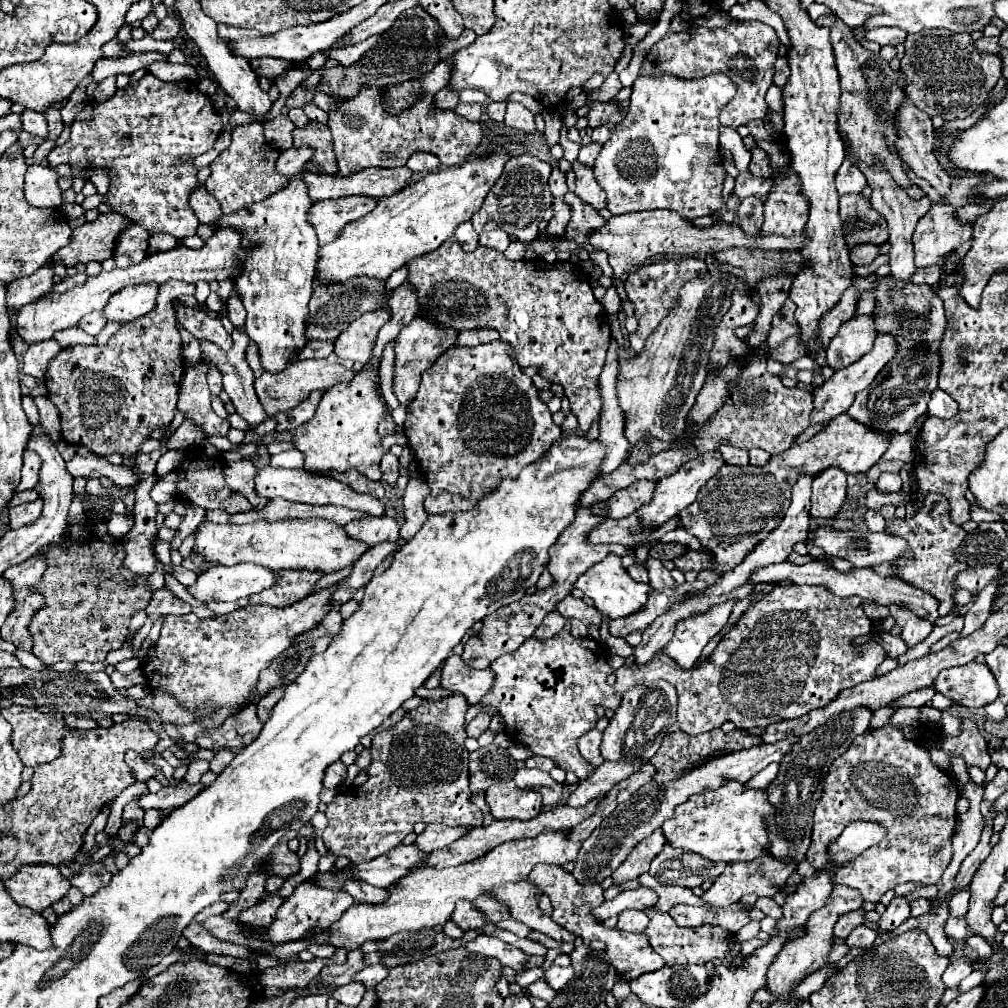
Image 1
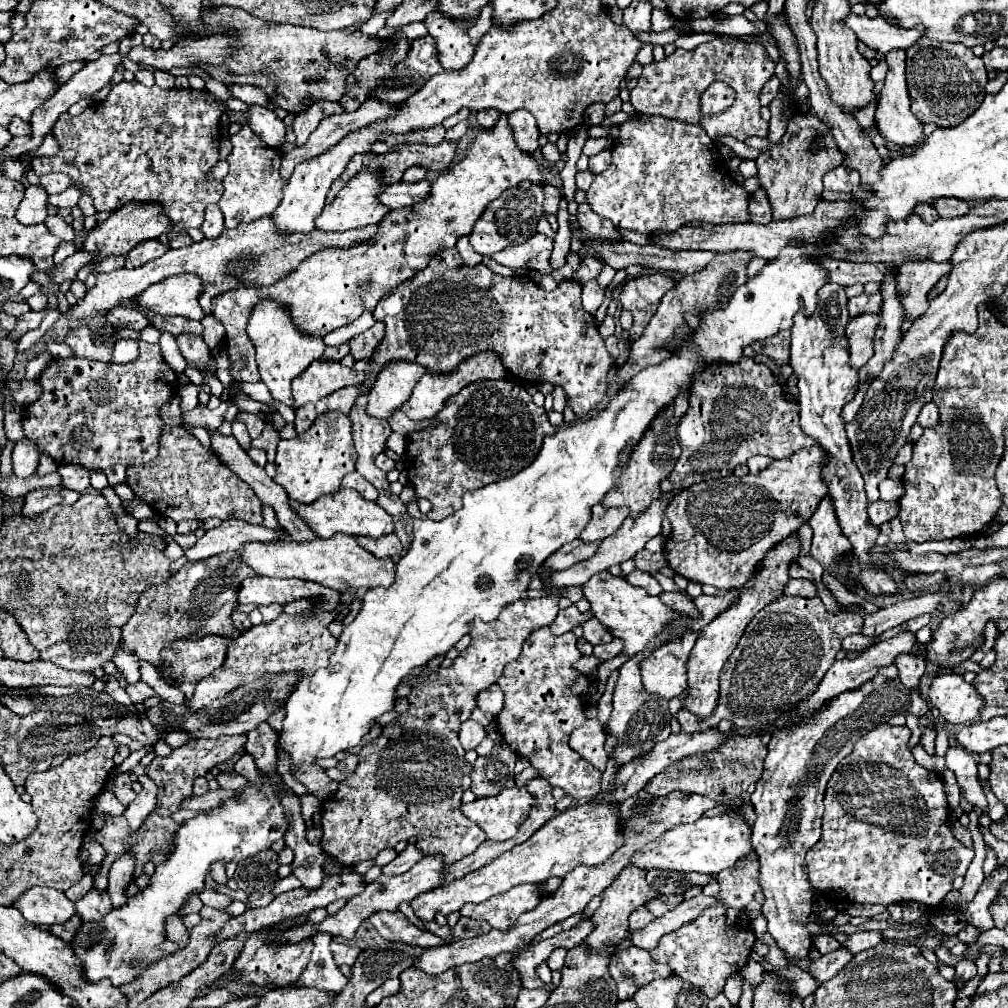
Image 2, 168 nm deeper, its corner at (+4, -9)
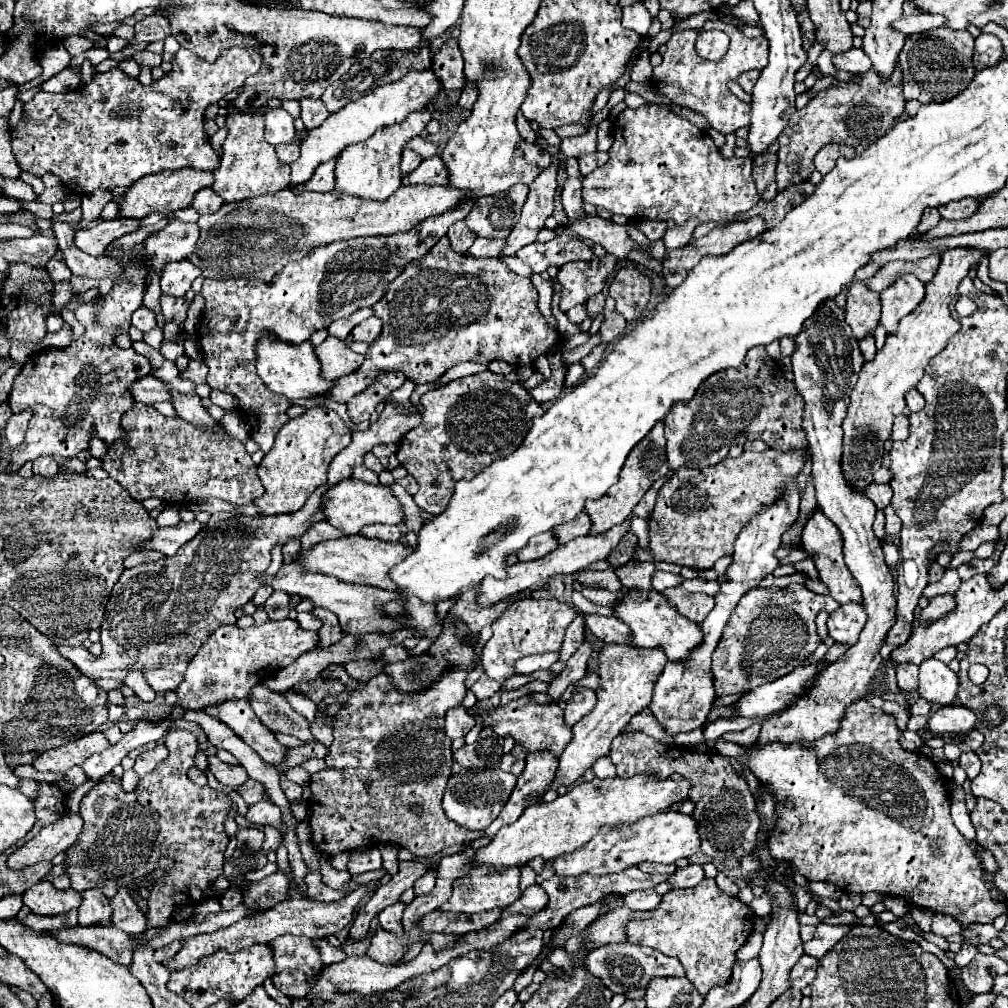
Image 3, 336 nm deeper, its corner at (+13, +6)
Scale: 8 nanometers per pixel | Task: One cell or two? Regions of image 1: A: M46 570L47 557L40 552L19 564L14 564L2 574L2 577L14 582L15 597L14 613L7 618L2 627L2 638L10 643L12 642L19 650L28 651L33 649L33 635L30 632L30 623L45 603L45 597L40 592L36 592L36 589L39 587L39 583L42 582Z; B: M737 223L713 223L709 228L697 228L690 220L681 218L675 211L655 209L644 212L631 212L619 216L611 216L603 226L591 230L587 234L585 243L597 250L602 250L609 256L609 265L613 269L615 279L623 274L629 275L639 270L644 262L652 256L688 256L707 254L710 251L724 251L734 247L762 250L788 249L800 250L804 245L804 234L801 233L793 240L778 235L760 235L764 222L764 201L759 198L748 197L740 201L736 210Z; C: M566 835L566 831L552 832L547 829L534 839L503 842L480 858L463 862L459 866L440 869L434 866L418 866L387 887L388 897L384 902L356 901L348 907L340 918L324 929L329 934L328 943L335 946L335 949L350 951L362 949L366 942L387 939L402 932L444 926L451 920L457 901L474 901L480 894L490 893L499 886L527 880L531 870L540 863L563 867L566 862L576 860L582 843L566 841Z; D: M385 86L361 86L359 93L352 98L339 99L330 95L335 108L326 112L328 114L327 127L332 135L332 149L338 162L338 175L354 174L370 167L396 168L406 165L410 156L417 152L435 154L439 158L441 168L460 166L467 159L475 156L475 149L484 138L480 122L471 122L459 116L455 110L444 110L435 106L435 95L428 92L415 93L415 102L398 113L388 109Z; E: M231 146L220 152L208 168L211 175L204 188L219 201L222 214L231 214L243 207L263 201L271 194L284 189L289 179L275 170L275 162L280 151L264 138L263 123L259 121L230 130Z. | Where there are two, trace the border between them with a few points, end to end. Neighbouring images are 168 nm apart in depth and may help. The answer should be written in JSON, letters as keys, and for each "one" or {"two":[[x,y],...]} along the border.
{"A":"one","B":{"two":[[737,223],[739,229],[748,237],[759,235]]},"C":"one","D":"one","E":"one"}

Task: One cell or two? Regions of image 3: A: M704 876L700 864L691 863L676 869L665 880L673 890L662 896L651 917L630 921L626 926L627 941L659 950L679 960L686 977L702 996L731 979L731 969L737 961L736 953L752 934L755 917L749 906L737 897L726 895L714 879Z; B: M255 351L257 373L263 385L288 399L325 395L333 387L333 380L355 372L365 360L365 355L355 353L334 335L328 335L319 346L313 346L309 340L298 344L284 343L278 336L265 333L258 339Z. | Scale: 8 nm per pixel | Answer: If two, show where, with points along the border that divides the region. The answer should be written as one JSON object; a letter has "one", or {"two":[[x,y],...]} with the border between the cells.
{"A":{"two":[[704,877],[691,886],[673,889]]},"B":{"two":[[313,346],[314,355],[320,365],[320,374],[326,380],[332,381]]}}

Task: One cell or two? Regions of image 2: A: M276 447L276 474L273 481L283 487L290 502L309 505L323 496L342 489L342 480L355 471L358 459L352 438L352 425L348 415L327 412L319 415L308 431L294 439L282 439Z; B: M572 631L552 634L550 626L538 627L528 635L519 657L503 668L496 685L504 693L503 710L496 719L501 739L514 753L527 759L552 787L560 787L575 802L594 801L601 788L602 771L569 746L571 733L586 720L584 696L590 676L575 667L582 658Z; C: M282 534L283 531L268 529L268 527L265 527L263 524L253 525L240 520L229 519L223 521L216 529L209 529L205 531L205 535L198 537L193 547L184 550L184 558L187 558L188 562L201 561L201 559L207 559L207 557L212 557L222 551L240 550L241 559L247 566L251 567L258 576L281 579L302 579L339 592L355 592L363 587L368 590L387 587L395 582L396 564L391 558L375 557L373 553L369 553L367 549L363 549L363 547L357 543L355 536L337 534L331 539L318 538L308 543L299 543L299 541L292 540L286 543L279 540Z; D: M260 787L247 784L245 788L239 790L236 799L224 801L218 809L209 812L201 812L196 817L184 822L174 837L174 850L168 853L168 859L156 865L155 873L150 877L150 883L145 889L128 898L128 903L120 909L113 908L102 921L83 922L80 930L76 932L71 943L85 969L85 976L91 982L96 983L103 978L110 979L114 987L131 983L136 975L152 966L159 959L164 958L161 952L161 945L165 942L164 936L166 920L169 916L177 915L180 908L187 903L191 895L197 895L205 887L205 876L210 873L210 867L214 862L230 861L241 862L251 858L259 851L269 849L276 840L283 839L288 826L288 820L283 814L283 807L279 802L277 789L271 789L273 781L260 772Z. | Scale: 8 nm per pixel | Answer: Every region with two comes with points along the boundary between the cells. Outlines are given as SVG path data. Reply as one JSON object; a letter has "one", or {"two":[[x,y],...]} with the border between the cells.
{"A":"one","B":"one","C":{"two":[[278,540],[245,542],[240,549]]},"D":"one"}

